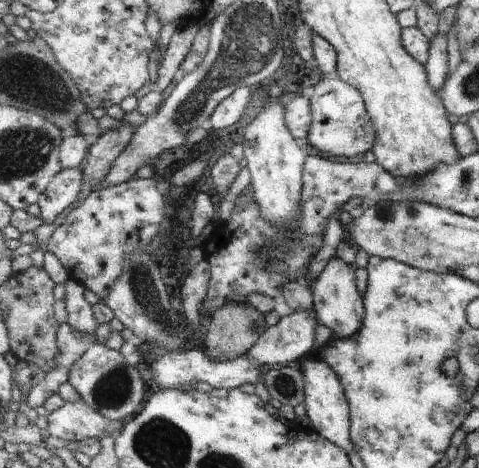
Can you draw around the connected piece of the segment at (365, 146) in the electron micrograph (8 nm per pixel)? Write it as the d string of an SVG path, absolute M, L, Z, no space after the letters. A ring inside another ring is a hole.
M334 75L324 78L313 86L313 93L309 100L312 124L307 141L311 147L323 152L322 156L344 156L345 158L372 152L376 142L376 129L367 113L361 92Z

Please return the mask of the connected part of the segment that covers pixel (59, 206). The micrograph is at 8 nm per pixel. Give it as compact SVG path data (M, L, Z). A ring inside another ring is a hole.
M82 168L62 170L39 200L38 206L44 223L59 223L71 210L79 198L83 180Z

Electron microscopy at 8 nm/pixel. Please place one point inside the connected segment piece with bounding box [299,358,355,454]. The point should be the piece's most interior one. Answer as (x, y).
(327, 407)

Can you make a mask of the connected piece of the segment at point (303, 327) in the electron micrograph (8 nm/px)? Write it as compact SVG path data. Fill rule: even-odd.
M297 310L293 314L284 316L275 326L269 327L267 333L259 338L255 347L247 354L247 357L254 360L262 368L275 368L285 365L296 365L296 360L305 354L315 352L315 328L318 319L312 310Z

